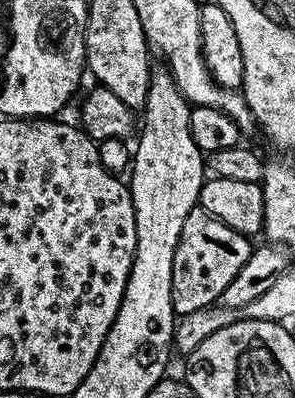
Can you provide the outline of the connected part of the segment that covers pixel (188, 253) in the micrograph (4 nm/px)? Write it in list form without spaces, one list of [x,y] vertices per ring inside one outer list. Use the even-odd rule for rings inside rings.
[[[203,203],[189,210],[171,263],[171,297],[176,317],[195,316],[223,291],[226,293],[257,256],[255,244],[256,237],[248,229],[213,214]]]

